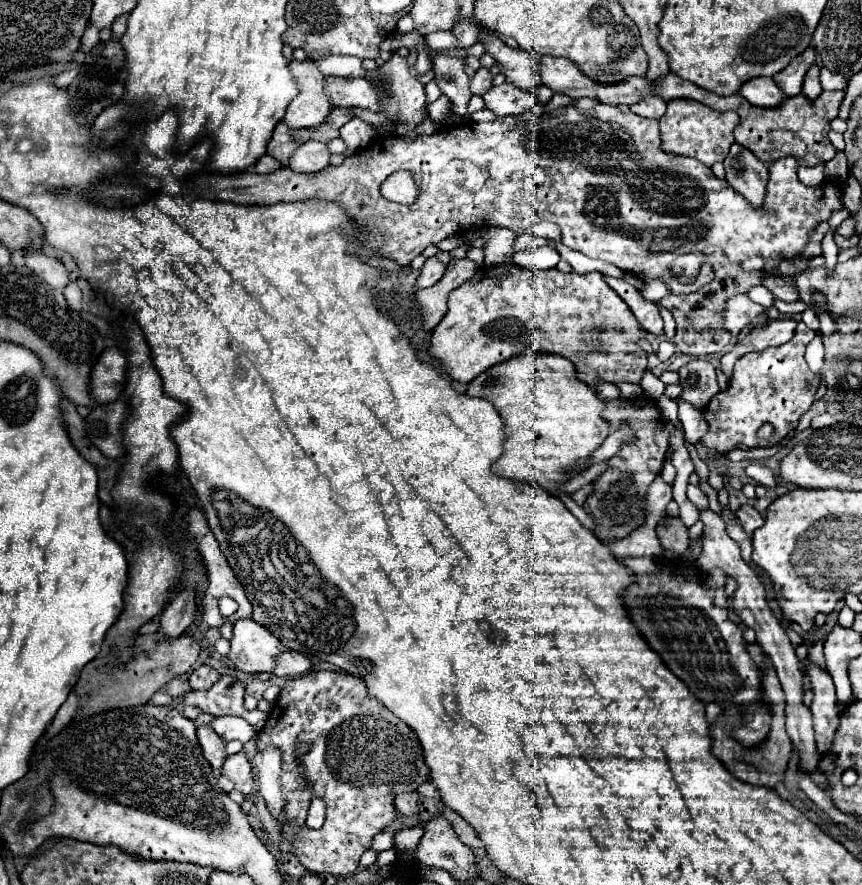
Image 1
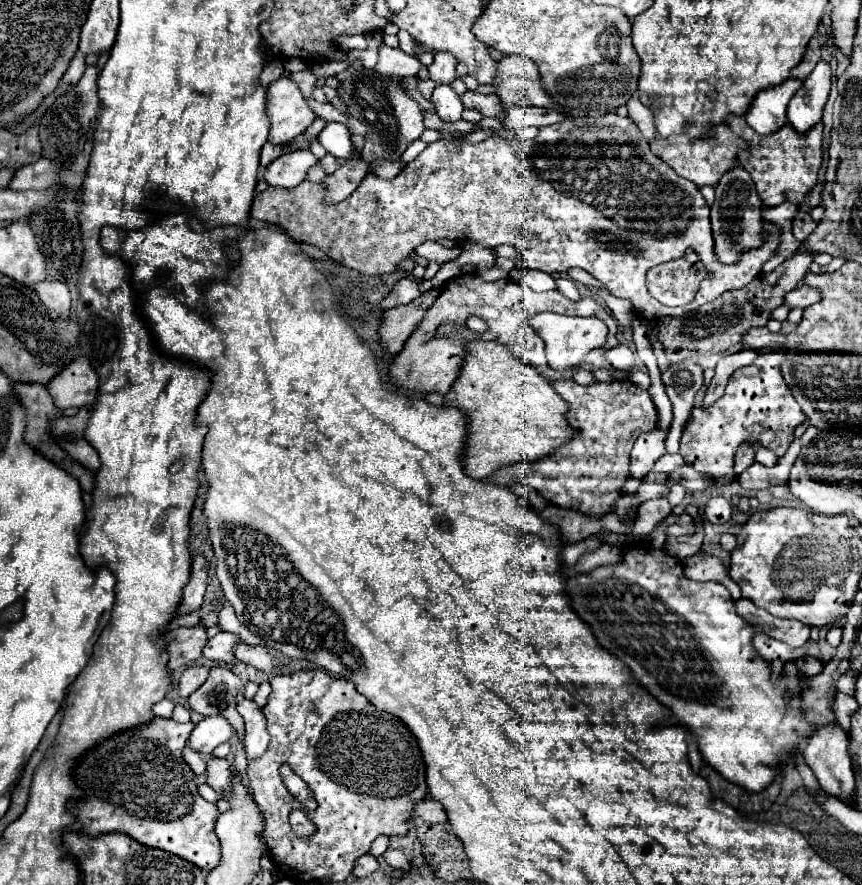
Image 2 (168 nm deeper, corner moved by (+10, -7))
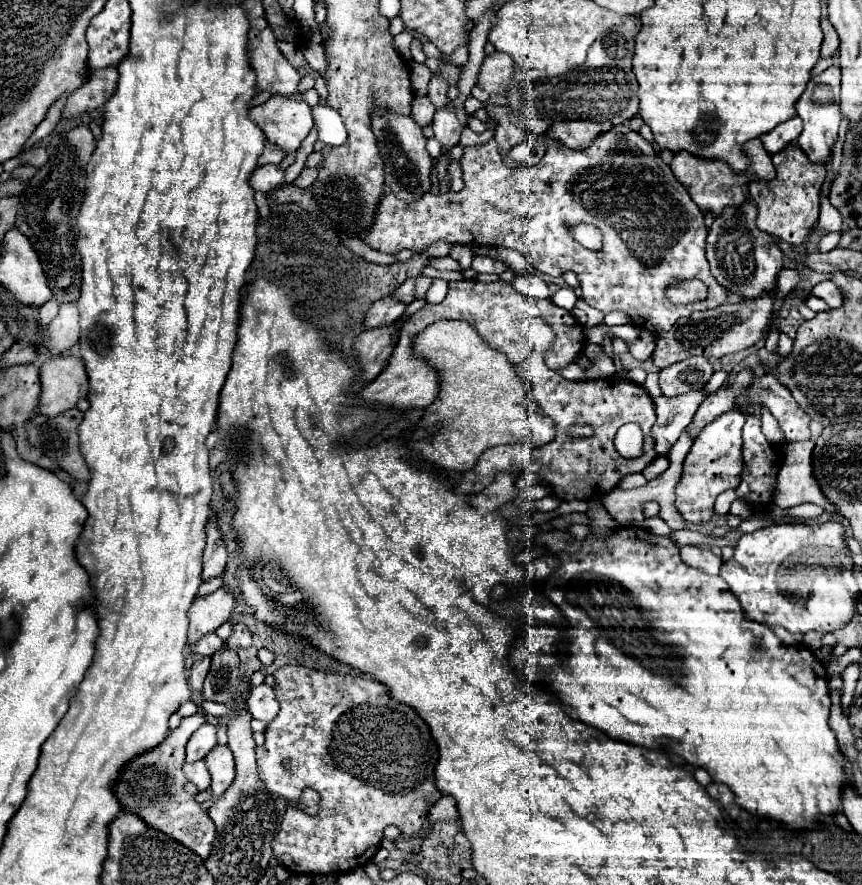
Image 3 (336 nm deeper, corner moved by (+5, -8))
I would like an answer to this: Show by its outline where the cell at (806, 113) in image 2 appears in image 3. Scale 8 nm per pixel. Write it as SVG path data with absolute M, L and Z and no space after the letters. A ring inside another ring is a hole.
M832 65L824 73L810 79L810 85L806 87L806 91L802 93L802 97L796 103L798 117L804 121L804 131L798 139L798 145L810 157L810 161L814 161L816 165L828 163L828 159L832 155L832 147L838 139L838 129L840 129L840 121L842 121L838 95L840 95L840 69L838 69L838 65Z

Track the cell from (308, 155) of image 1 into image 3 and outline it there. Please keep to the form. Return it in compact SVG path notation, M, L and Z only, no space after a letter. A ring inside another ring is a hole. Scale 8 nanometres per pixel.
M264 165L264 167L254 169L254 173L250 175L248 183L250 183L250 187L254 191L268 193L270 189L276 189L278 185L284 183L284 171L278 169L276 165Z

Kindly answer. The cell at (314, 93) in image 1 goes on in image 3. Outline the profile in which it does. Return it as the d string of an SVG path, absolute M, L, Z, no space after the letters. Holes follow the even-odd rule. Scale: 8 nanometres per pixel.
M274 95L264 105L252 107L248 117L284 153L294 153L314 125L310 107L300 99L288 99L284 95Z

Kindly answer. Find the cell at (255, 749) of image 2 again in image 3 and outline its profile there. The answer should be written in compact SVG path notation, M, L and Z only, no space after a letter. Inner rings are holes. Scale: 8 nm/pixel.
M270 685L252 687L250 697L248 697L248 709L250 709L254 719L270 723L274 719L274 715L278 713L278 709L280 709L280 705L274 697L274 689Z

